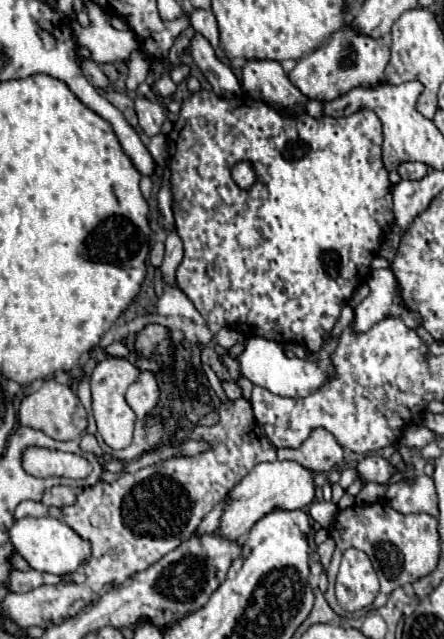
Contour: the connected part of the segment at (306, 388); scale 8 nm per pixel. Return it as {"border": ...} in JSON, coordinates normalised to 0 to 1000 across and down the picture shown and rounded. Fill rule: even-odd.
{"border":[[[766,526],[752,527],[736,537],[714,552],[714,565],[709,565],[709,559],[691,559],[691,562],[660,559],[660,562],[651,562],[628,537],[592,531],[592,527],[565,527],[552,537],[552,549],[534,559],[538,577],[543,577],[543,587],[552,593],[561,593],[570,603],[610,609],[610,615],[619,615],[619,618],[691,621],[696,615],[709,615],[727,603],[727,596],[732,596],[732,590],[741,590],[741,584],[750,584],[750,574],[741,571],[741,552],[759,543],[764,531]]]}

